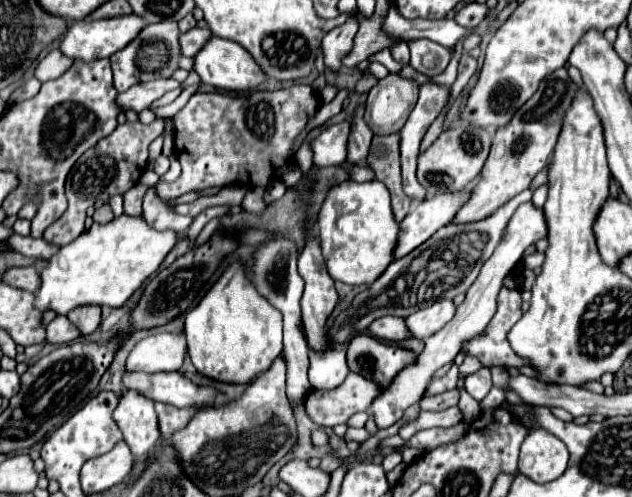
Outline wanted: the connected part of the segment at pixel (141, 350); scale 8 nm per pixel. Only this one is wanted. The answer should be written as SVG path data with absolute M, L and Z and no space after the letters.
M156 334L140 340L128 360L126 372L174 372L180 370L186 352L184 334Z

